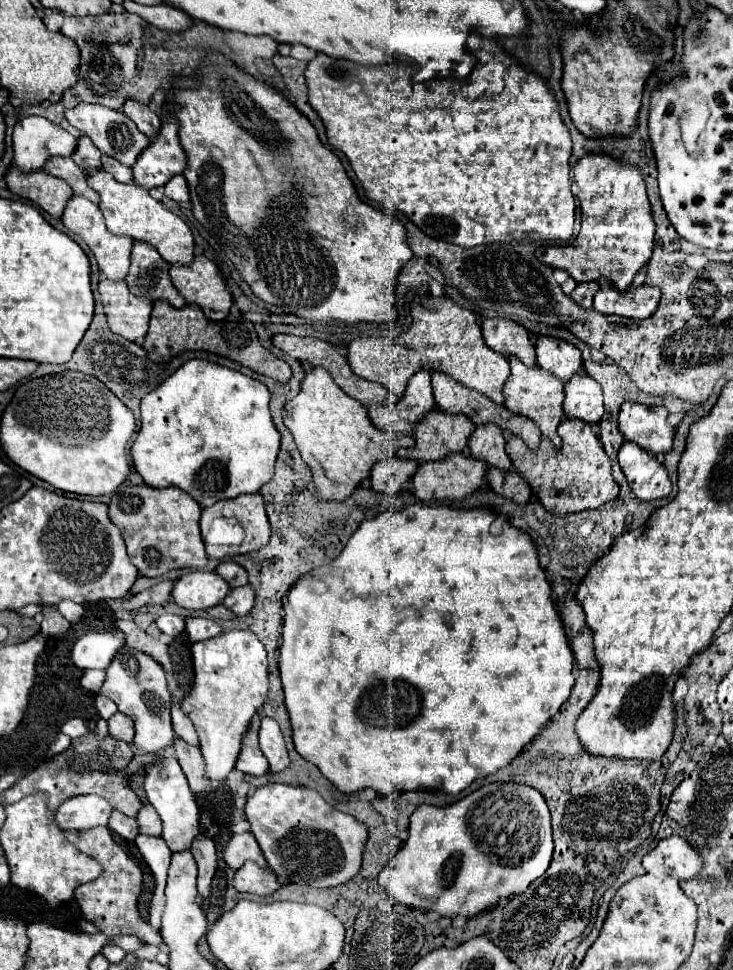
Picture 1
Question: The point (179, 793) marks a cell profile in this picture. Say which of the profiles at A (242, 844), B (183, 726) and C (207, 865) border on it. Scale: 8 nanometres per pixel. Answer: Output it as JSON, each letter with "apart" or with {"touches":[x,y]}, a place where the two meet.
{"A":"apart","B":"apart","C":{"touches":[192,841]}}

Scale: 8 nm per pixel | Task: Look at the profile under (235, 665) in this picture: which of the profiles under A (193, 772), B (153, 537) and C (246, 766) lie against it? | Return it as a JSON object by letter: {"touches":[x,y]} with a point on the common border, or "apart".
{"A":{"touches":[204,769]},"B":"apart","C":{"touches":[242,737]}}

